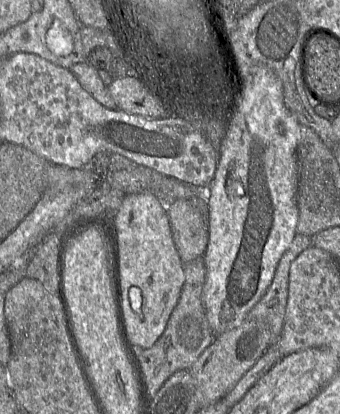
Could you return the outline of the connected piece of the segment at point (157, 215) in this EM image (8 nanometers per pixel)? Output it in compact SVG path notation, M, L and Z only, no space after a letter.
M126 194L114 219L126 331L136 348L147 349L162 335L178 303L185 282L183 262L172 238L167 206L154 194Z

